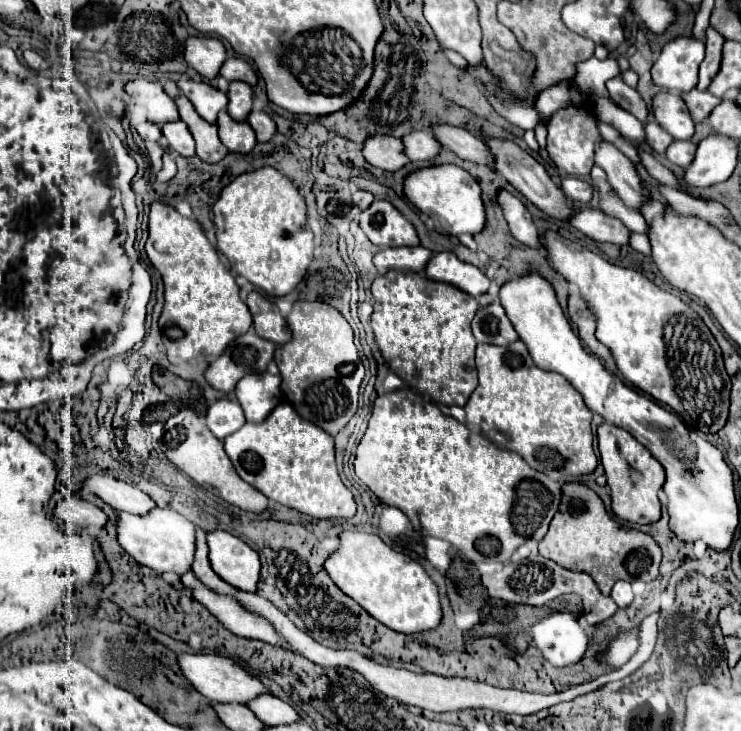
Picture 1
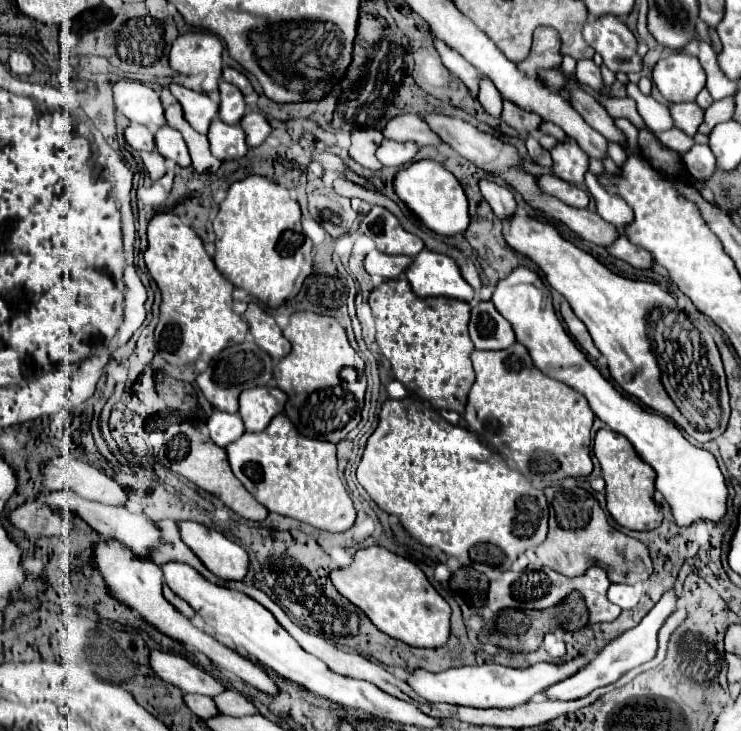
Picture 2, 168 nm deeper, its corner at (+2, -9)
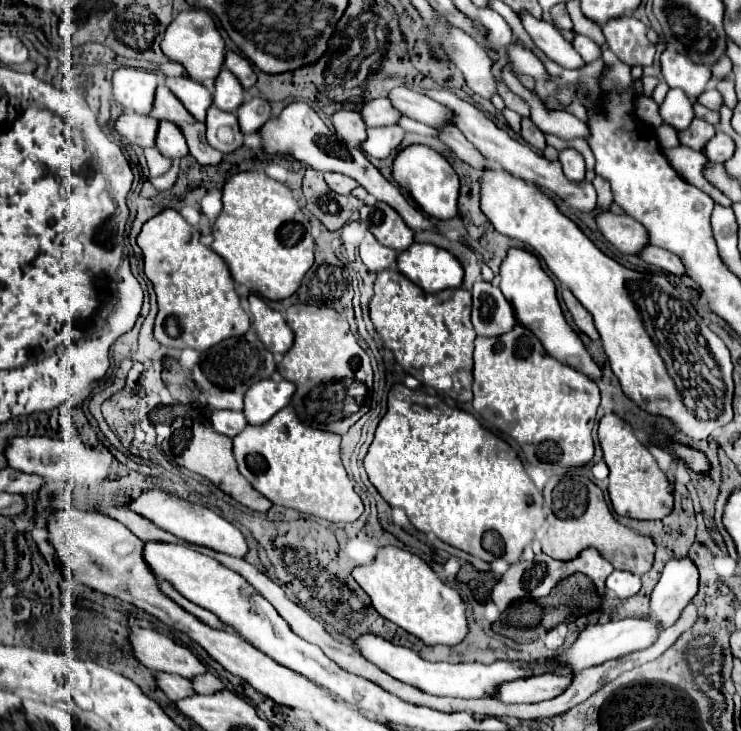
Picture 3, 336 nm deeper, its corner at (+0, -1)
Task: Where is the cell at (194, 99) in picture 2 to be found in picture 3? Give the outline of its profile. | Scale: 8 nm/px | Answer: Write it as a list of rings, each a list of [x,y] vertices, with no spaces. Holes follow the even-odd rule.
[[[180,76],[180,78],[166,78],[164,84],[186,106],[186,110],[190,110],[190,114],[198,122],[204,122],[206,110],[212,104],[212,94],[200,82]]]

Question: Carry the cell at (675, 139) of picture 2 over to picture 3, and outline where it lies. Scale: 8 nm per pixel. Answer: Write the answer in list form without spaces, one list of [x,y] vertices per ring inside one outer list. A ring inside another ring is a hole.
[[[696,118],[688,130],[680,132],[680,144],[690,146],[692,150],[704,150],[704,146],[708,144],[708,140],[716,134],[716,126],[708,124],[706,120]]]

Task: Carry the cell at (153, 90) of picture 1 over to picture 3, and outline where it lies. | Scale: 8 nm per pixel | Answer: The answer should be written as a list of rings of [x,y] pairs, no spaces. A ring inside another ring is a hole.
[[[118,68],[112,76],[112,94],[116,102],[138,112],[148,114],[154,102],[156,74],[140,68]]]

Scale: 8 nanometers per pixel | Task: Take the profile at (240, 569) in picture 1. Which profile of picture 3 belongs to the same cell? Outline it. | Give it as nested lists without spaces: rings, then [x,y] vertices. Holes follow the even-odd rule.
[[[160,488],[140,490],[140,494],[126,504],[126,508],[144,516],[144,518],[148,518],[158,528],[172,532],[174,536],[178,536],[178,538],[182,538],[190,544],[208,546],[208,548],[214,548],[218,552],[226,552],[226,554],[232,554],[232,556],[244,556],[248,552],[244,534],[234,524],[230,524],[222,516],[214,514],[210,508],[204,508],[200,504],[192,504],[192,502],[188,502],[180,496],[174,496],[166,490],[160,490]]]

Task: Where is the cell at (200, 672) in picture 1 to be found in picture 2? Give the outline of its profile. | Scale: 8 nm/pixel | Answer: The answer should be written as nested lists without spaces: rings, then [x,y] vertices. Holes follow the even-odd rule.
[[[152,650],[150,666],[162,680],[178,686],[184,694],[202,694],[202,696],[216,698],[218,694],[222,694],[226,690],[224,684],[220,684],[214,676],[210,676],[202,668],[194,666],[180,654]]]

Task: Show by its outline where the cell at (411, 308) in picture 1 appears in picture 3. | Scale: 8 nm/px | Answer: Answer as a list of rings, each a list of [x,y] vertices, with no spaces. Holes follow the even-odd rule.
[[[384,270],[378,274],[376,284],[374,284],[374,296],[370,300],[370,320],[374,322],[376,332],[384,340],[384,346],[392,350],[396,362],[410,376],[454,398],[456,402],[472,400],[473,351],[476,332],[470,322],[470,310],[472,310],[472,296],[468,290],[452,288],[452,290],[442,290],[436,294],[426,294],[422,288],[418,288],[398,270]]]

